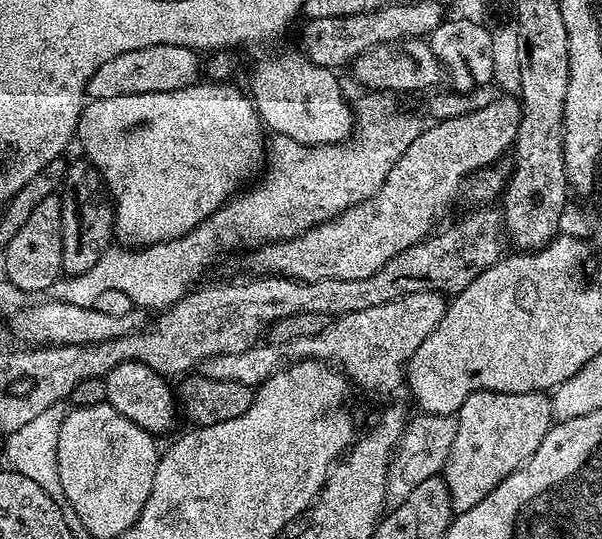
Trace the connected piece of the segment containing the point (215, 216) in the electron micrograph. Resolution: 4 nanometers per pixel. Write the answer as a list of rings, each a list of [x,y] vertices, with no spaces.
[[[367,92],[364,98],[353,106],[353,133],[345,142],[334,142],[328,146],[306,146],[294,142],[289,136],[275,134],[269,142],[269,166],[271,175],[260,190],[251,190],[248,194],[240,193],[231,201],[214,210],[202,224],[190,230],[183,238],[175,238],[172,242],[160,242],[158,246],[146,248],[126,248],[112,246],[107,249],[93,268],[88,272],[60,277],[51,286],[49,294],[54,301],[65,302],[78,307],[93,308],[99,296],[109,289],[117,287],[129,296],[136,307],[144,311],[160,312],[171,307],[192,289],[195,277],[214,260],[218,254],[235,250],[241,246],[255,246],[269,242],[282,242],[288,238],[296,238],[303,231],[336,218],[341,212],[369,200],[385,184],[385,176],[389,176],[389,168],[397,164],[397,160],[417,140],[421,123],[407,110],[402,110],[390,93]]]

